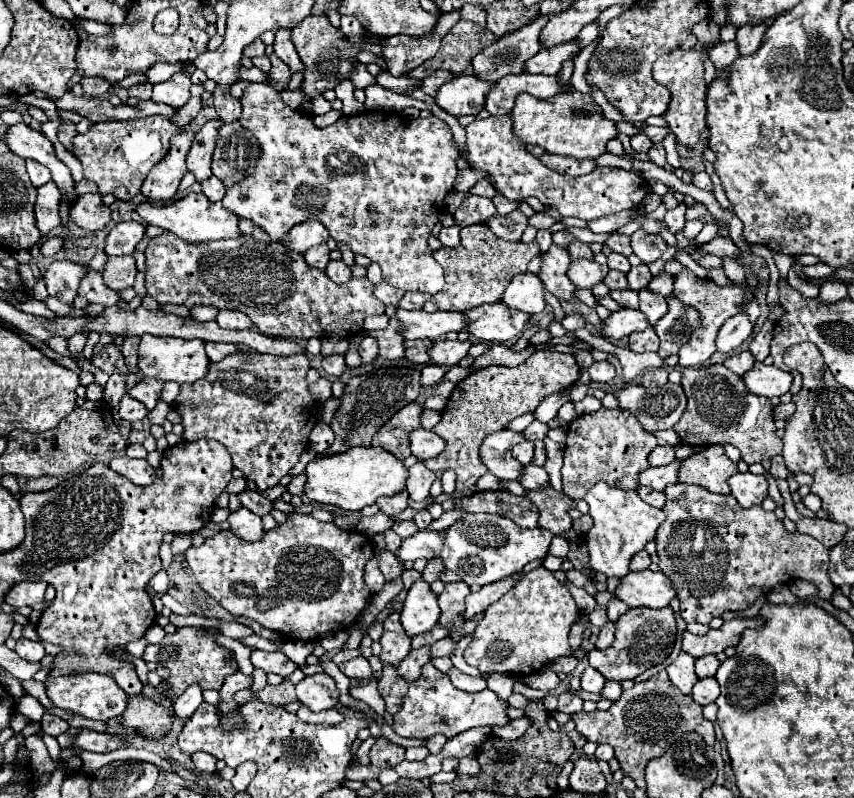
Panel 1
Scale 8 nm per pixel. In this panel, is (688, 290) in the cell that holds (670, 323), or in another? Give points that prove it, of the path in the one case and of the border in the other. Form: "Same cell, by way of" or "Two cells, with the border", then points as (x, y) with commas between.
Two cells, with the border (671, 295), (679, 299), (679, 302), (688, 309), (694, 309), (698, 313), (698, 326), (694, 327), (689, 342), (681, 346), (678, 354)

